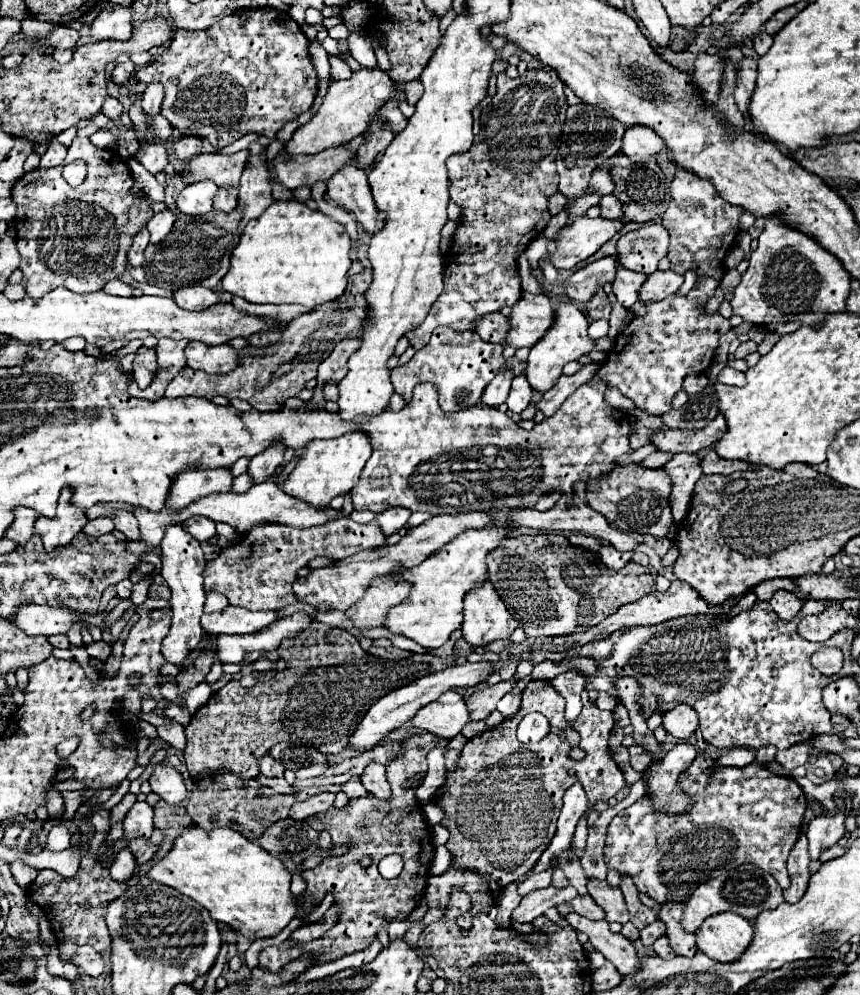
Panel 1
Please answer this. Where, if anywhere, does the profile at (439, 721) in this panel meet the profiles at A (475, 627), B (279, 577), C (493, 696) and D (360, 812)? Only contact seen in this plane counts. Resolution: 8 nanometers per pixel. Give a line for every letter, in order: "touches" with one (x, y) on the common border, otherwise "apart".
A: apart
B: apart
C: touches (467, 710)
D: touches (436, 736)

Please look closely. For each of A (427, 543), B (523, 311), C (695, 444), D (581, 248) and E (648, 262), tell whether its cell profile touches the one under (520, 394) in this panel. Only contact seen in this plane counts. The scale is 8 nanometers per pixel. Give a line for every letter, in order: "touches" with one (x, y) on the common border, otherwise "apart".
A: apart
B: apart
C: apart
D: apart
E: apart

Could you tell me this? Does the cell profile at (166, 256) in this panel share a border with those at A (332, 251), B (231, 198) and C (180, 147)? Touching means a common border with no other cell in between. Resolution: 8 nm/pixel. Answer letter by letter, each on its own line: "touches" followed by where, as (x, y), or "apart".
A: touches (230, 257)
B: touches (223, 211)
C: apart

